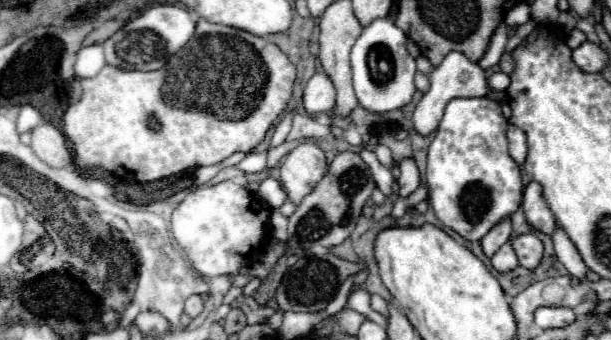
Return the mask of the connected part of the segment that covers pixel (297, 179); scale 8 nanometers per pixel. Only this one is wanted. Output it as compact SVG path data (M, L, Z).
M301 143L295 147L281 165L281 185L289 199L299 205L307 193L323 179L327 161L323 151L315 143Z

